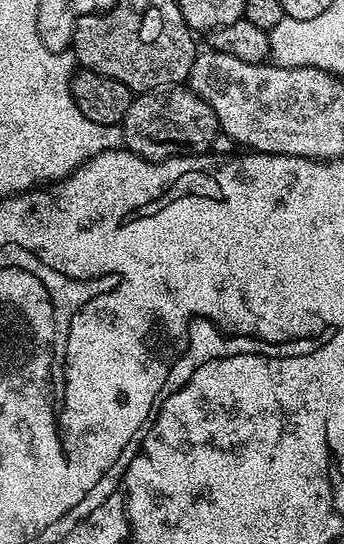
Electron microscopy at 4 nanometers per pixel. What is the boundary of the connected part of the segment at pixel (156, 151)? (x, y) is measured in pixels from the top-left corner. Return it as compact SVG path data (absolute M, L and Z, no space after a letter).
M173 85L133 97L122 121L124 144L147 160L167 160L169 156L195 156L209 151L221 135L214 110L188 86Z

